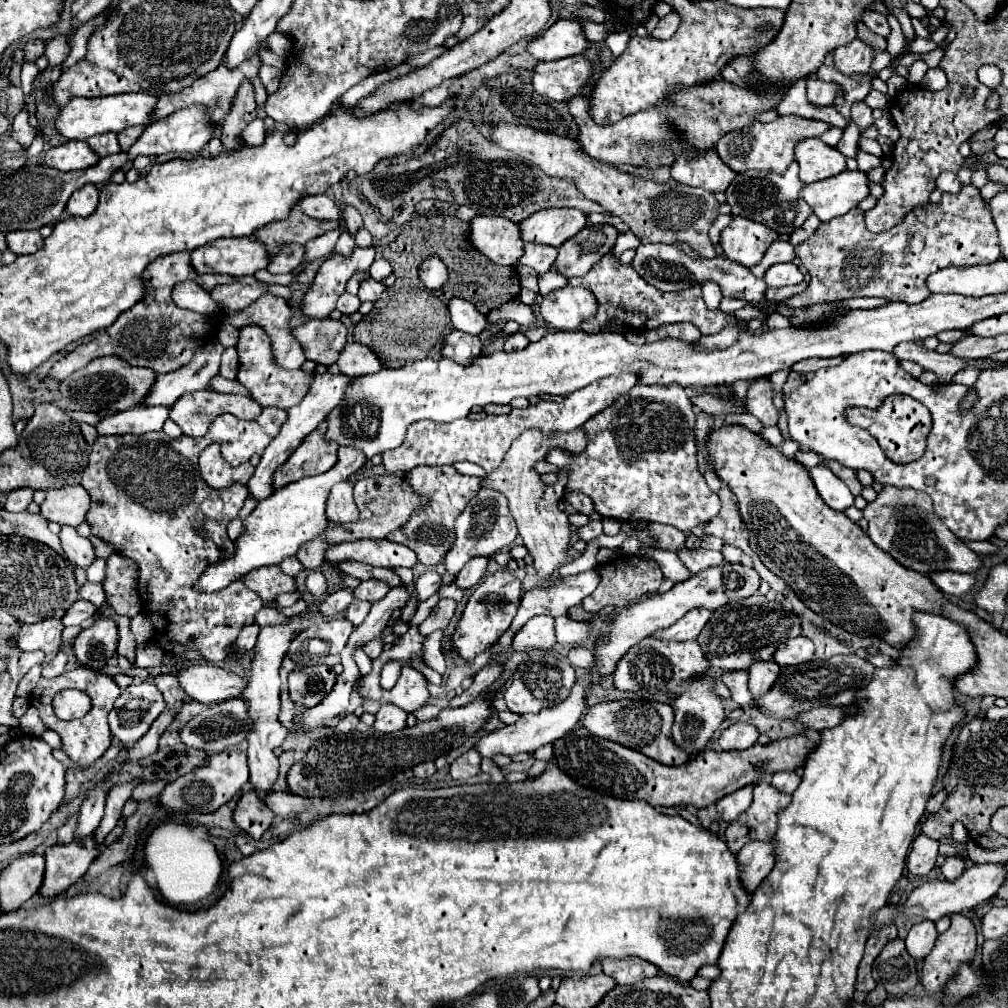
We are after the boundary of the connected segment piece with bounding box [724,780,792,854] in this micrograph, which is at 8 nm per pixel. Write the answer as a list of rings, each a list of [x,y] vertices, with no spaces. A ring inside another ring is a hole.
[[[758,782],[752,792],[752,804],[734,824],[726,826],[726,844],[736,854],[750,840],[772,840],[776,832],[776,814],[790,804],[792,796],[778,792],[770,782]]]

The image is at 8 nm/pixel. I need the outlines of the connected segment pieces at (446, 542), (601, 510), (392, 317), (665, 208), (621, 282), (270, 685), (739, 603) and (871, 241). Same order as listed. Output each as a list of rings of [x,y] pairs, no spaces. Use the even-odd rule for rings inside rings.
[[[418,466],[406,474],[406,480],[410,480],[410,486],[414,486],[416,492],[428,496],[430,502],[426,504],[426,508],[418,510],[402,528],[390,532],[386,538],[414,550],[418,562],[436,566],[454,544],[454,520],[458,518],[458,514],[462,514],[462,508],[470,502],[470,498],[480,490],[480,478],[464,476],[454,466]]]
[[[638,384],[626,396],[620,396],[610,408],[592,416],[584,428],[590,432],[590,442],[586,452],[578,456],[578,460],[570,460],[564,452],[550,452],[548,462],[556,466],[572,466],[570,480],[566,484],[568,490],[584,492],[592,498],[594,510],[604,518],[626,520],[626,522],[658,522],[670,524],[684,534],[690,534],[692,528],[710,522],[718,516],[720,498],[714,494],[702,472],[698,472],[698,446],[694,438],[694,406],[686,394],[686,390],[678,384],[660,386],[660,384]]]
[[[416,216],[384,250],[382,256],[390,262],[392,272],[396,274],[396,282],[382,292],[376,308],[356,324],[354,340],[370,346],[378,358],[382,358],[386,368],[400,368],[408,362],[430,356],[434,346],[442,340],[444,332],[454,328],[448,314],[448,300],[452,296],[474,300],[472,294],[478,294],[478,310],[484,314],[518,296],[520,276],[514,266],[496,266],[482,258],[482,254],[472,252],[470,248],[460,248],[466,224],[468,222],[462,222],[456,216]],[[430,254],[438,254],[450,270],[450,278],[440,290],[428,290],[418,280],[416,270]]]
[[[498,122],[492,128],[492,140],[500,148],[512,150],[518,156],[534,162],[548,176],[574,184],[588,200],[602,204],[604,210],[608,210],[612,216],[618,216],[622,222],[626,222],[632,234],[642,240],[642,244],[684,242],[700,256],[716,258],[714,244],[708,238],[708,230],[712,222],[720,216],[718,212],[720,204],[712,192],[706,192],[704,188],[690,188],[676,180],[658,184],[654,180],[634,178],[612,164],[606,164],[588,156],[578,144],[578,140],[568,138],[568,136],[558,136],[552,132],[540,132],[530,126]]]
[[[606,254],[598,264],[594,264],[588,274],[580,278],[570,278],[570,284],[584,286],[590,292],[594,292],[599,304],[597,314],[588,320],[590,322],[582,324],[583,330],[588,333],[604,331],[602,329],[610,323],[608,321],[624,322],[624,326],[630,330],[648,330],[656,324],[662,326],[662,324],[676,324],[676,322],[692,322],[706,336],[706,334],[720,332],[726,324],[730,324],[730,320],[736,320],[734,316],[724,314],[720,310],[710,312],[702,300],[700,286],[690,286],[690,290],[682,290],[682,292],[660,292],[656,286],[644,282],[634,272],[634,268],[630,268],[630,264],[620,264],[620,260],[612,258],[610,254]]]
[[[294,616],[284,624],[276,624],[276,626],[266,626],[260,630],[258,642],[254,646],[254,658],[252,658],[252,672],[248,676],[248,686],[244,692],[244,700],[248,702],[250,714],[254,718],[254,726],[250,730],[248,736],[248,766],[250,766],[250,784],[256,792],[260,792],[260,796],[266,796],[272,790],[272,784],[278,778],[278,758],[274,756],[274,748],[280,746],[284,742],[284,738],[288,736],[288,730],[278,722],[278,712],[280,712],[280,698],[278,698],[278,690],[280,690],[280,678],[278,678],[278,670],[280,664],[286,656],[286,648],[290,644],[290,640],[300,632],[302,624],[300,618]]]
[[[754,594],[750,598],[732,600],[726,608],[720,608],[712,614],[706,628],[698,636],[698,644],[710,656],[710,664],[730,670],[748,670],[758,660],[772,660],[772,654],[780,644],[800,634],[800,620],[794,612],[786,610],[778,602],[770,602],[762,594]]]
[[[962,184],[958,194],[942,194],[940,204],[920,206],[918,212],[906,214],[898,226],[882,234],[870,232],[864,224],[864,212],[854,208],[844,216],[822,222],[814,236],[798,244],[796,250],[804,250],[804,266],[810,266],[810,286],[788,300],[790,308],[860,296],[922,302],[932,294],[926,286],[930,274],[948,266],[990,264],[1002,258],[990,208],[974,184]]]

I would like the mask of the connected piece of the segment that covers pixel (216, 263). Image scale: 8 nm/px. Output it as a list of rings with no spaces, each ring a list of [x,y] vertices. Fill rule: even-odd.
[[[218,238],[192,252],[192,264],[202,274],[248,276],[268,266],[268,250],[254,238]]]

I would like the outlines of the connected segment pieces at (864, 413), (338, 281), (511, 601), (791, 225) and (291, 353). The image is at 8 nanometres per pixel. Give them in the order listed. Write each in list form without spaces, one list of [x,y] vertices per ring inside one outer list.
[[[894,394],[884,400],[884,404],[878,410],[866,410],[866,408],[846,408],[846,420],[850,424],[856,424],[864,430],[868,430],[882,446],[886,456],[898,464],[914,462],[918,460],[926,450],[926,438],[932,428],[932,416],[930,412],[914,398]]]
[[[356,246],[350,256],[330,254],[324,264],[320,266],[316,280],[308,294],[302,300],[302,310],[308,318],[326,318],[336,308],[338,296],[344,292],[346,282],[352,274],[360,270],[368,270],[374,262],[376,246],[360,248]]]
[[[508,570],[494,572],[494,574],[486,576],[476,586],[476,590],[468,598],[466,608],[464,608],[464,612],[450,636],[452,646],[458,650],[462,660],[466,660],[466,662],[474,660],[476,654],[490,648],[510,628],[512,618],[516,616],[516,608],[518,608],[520,598],[522,598],[522,582]]]
[[[792,162],[784,174],[748,170],[738,174],[726,190],[726,200],[732,206],[734,216],[744,216],[766,224],[778,234],[792,234],[812,214],[812,208],[800,198],[804,182],[798,178],[798,162]]]
[[[264,294],[258,300],[254,300],[248,308],[240,312],[228,312],[226,320],[232,326],[242,328],[250,324],[250,316],[254,316],[254,320],[258,320],[258,326],[262,326],[268,332],[274,346],[274,356],[278,356],[278,362],[284,368],[300,368],[306,362],[300,342],[292,336],[292,310],[286,298]]]

